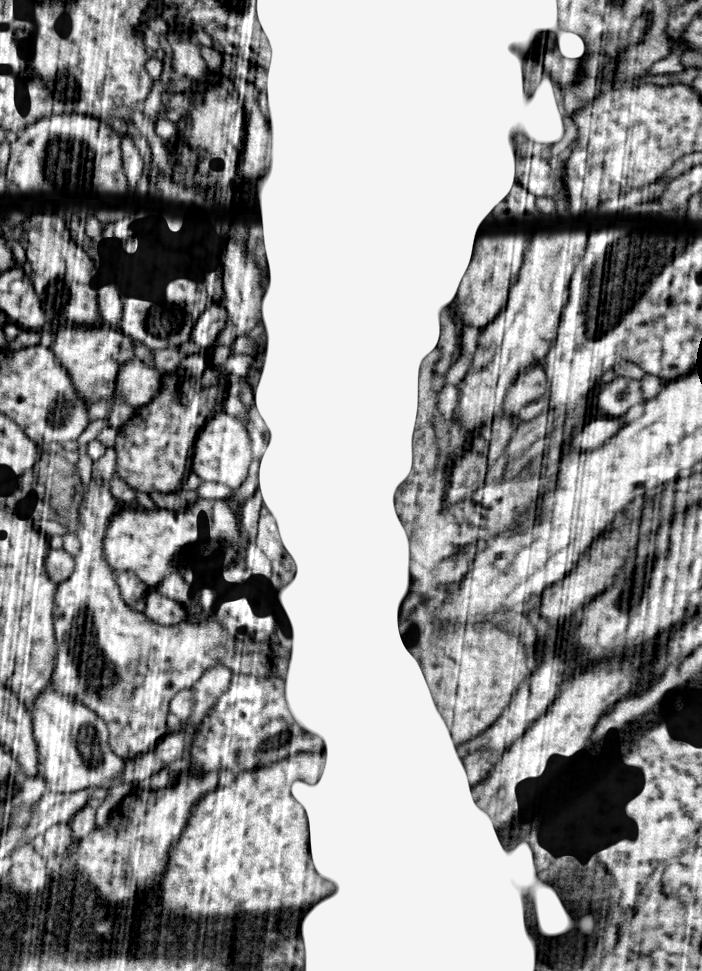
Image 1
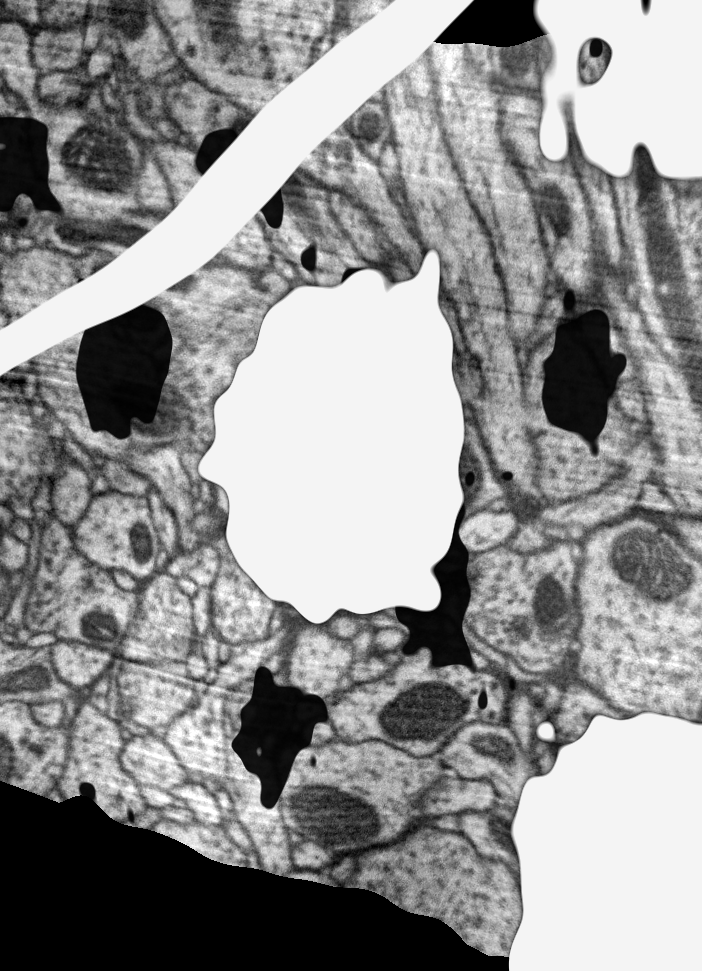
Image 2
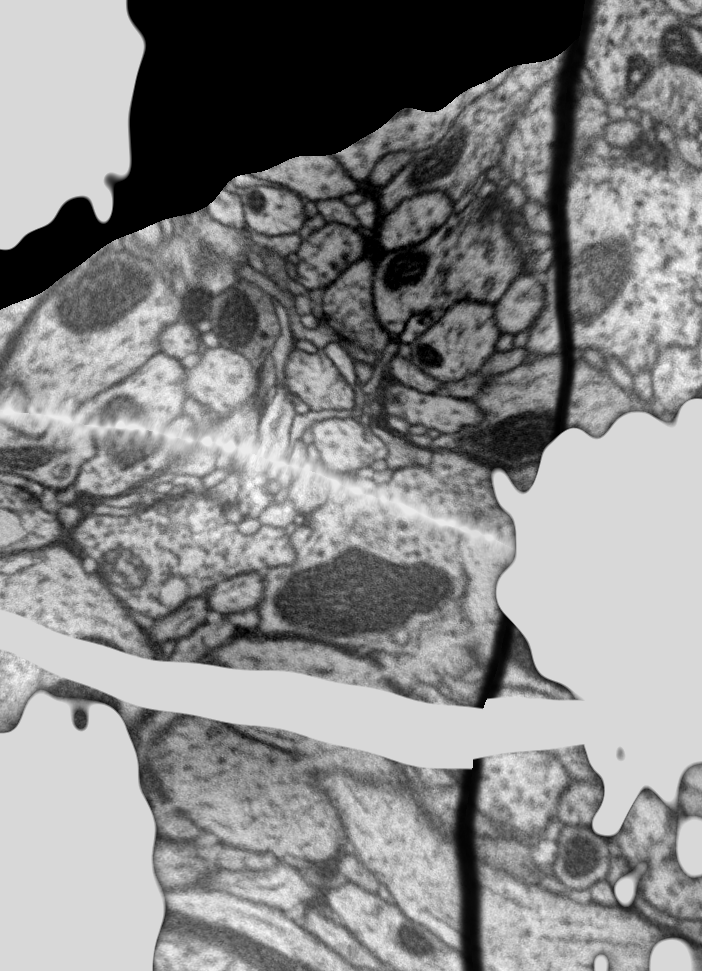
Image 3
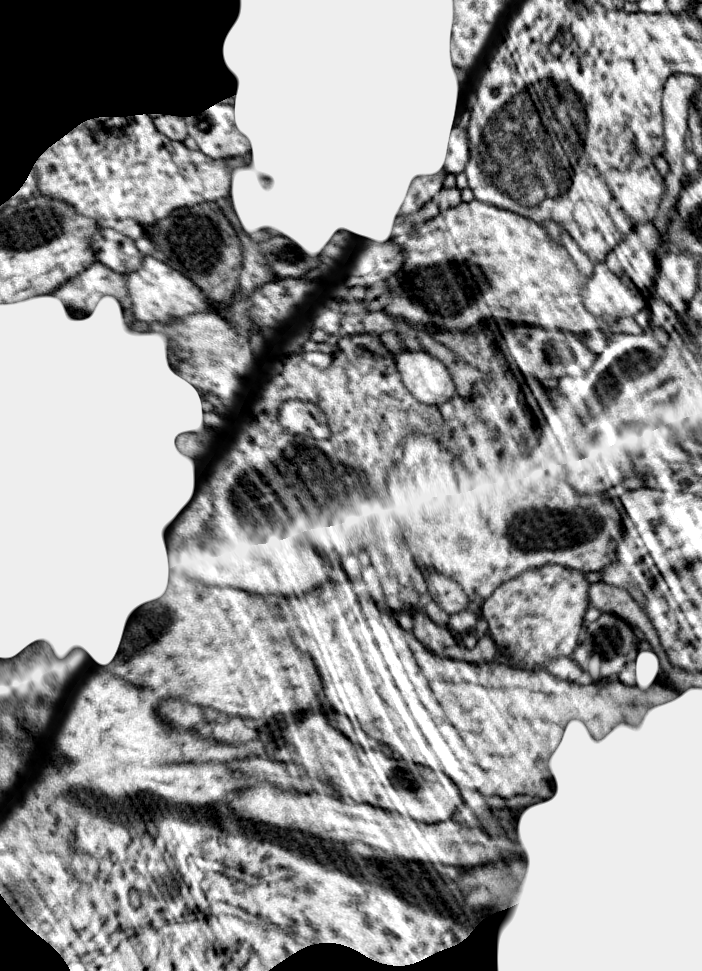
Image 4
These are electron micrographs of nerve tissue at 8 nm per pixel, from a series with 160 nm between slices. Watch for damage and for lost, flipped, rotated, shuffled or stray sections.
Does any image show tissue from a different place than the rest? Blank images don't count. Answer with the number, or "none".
none

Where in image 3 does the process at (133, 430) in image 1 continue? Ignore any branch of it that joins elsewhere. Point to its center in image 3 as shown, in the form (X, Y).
(317, 381)

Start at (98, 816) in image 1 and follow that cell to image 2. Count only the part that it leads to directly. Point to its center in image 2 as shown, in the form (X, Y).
(485, 751)

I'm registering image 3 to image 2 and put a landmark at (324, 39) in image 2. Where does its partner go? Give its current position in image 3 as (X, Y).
(617, 869)

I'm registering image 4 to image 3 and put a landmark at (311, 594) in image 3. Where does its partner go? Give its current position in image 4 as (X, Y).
(275, 498)

